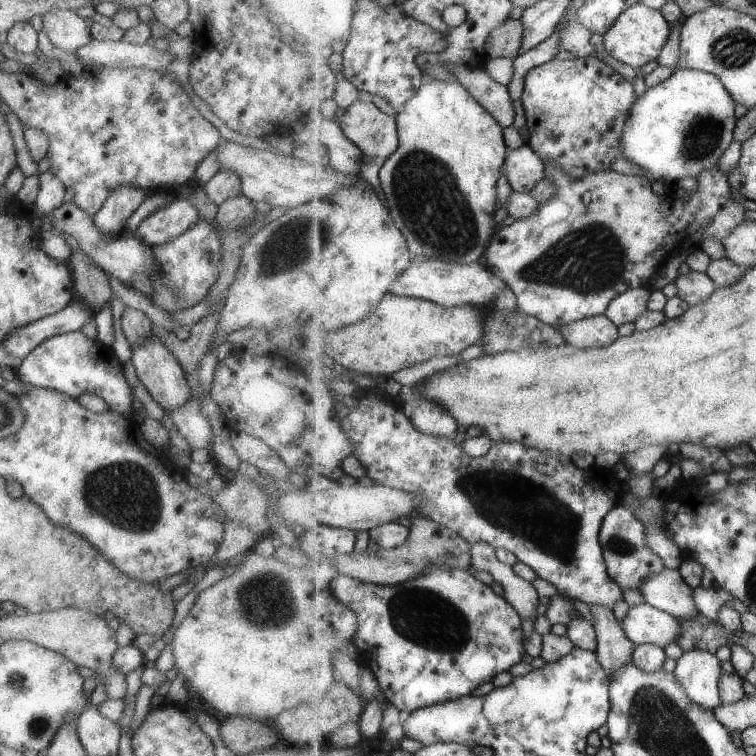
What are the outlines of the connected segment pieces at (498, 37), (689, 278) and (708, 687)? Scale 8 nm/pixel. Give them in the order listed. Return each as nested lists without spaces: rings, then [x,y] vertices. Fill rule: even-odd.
[[[511,16],[498,26],[488,42],[486,42],[486,52],[488,59],[512,58],[516,59],[522,53],[525,40],[525,22],[513,19]]]
[[[690,269],[686,274],[680,274],[674,281],[679,289],[679,296],[691,306],[706,302],[719,288],[716,282],[707,274]]]
[[[701,649],[685,652],[678,661],[675,672],[684,682],[684,688],[688,690],[692,700],[702,704],[704,708],[716,711],[725,705],[720,688],[722,661],[716,654]]]

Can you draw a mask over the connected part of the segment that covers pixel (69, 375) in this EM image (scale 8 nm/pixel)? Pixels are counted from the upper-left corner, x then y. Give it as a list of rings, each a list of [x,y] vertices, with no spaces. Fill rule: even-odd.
[[[71,331],[44,340],[22,360],[16,372],[17,378],[26,385],[50,388],[74,400],[85,393],[94,394],[102,398],[114,413],[128,418],[134,411],[134,392],[126,382],[123,364],[111,346],[103,345],[98,340],[89,340],[81,331]]]

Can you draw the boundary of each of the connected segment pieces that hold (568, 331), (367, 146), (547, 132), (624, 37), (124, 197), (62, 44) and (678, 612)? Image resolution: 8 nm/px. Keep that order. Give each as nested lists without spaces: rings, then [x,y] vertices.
[[[606,315],[589,317],[561,328],[569,344],[579,348],[601,348],[615,344],[623,335]]]
[[[358,100],[343,111],[343,130],[367,156],[390,159],[400,149],[397,116],[390,116],[373,102]]]
[[[594,56],[572,60],[556,57],[526,77],[522,101],[531,133],[529,144],[544,161],[552,160],[574,179],[609,170],[622,157],[624,128],[638,98],[635,84],[603,60]]]
[[[638,3],[633,5],[628,12],[624,12],[618,18],[618,22],[612,26],[612,30],[604,34],[603,45],[615,60],[634,68],[644,68],[652,60],[659,61],[672,36],[672,26],[673,24],[668,22],[662,11]]]
[[[134,186],[114,188],[100,211],[92,216],[94,226],[102,236],[121,236],[127,226],[127,220],[151,194],[153,193],[144,188]]]
[[[54,10],[42,16],[43,31],[60,51],[76,53],[89,44],[91,28],[84,18],[72,10]]]
[[[666,568],[664,572],[648,576],[641,592],[646,603],[682,619],[694,618],[701,612],[695,602],[694,590],[680,570]]]

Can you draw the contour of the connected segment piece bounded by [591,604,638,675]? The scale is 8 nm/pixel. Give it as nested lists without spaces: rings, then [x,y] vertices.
[[[594,604],[591,609],[592,622],[599,636],[597,654],[610,675],[616,668],[628,664],[638,647],[628,640],[628,634],[624,632],[614,608]]]

